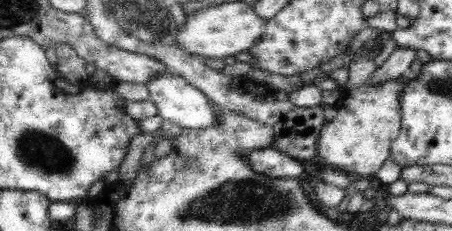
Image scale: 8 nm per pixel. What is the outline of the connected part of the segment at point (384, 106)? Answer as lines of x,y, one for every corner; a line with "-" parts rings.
406,77
389,80
377,86
377,89
368,89
363,84
348,94
341,91
342,98
337,103
338,113
321,130
317,145
319,155
333,170
372,177
387,161
391,143
400,132
399,97
403,81
406,81

